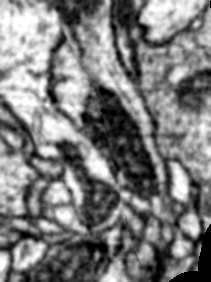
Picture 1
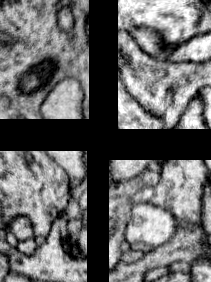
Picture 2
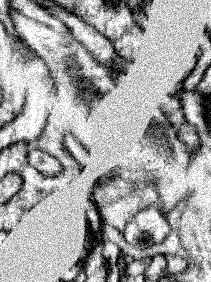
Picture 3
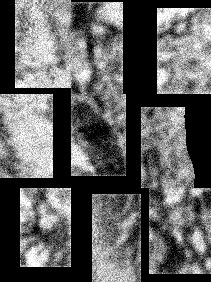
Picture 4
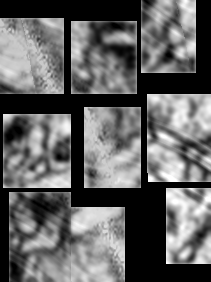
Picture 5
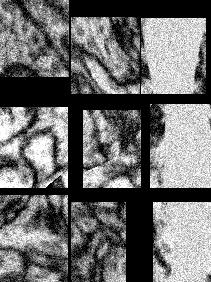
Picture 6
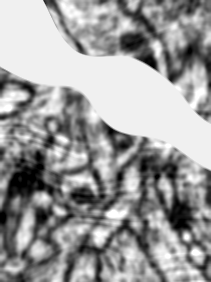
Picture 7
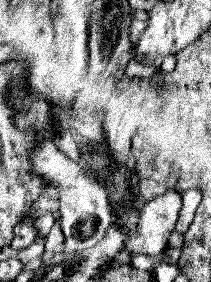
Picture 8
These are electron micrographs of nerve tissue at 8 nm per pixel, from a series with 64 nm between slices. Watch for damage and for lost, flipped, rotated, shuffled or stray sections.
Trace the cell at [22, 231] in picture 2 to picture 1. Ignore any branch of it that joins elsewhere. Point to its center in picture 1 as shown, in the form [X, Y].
[30, 249]

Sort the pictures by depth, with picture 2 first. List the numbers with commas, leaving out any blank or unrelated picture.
2, 6, 3, 7, 5, 8, 4, 1

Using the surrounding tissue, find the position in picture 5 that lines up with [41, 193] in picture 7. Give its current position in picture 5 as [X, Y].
[26, 154]

